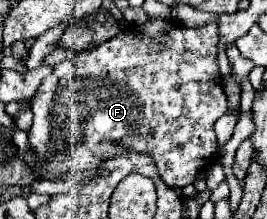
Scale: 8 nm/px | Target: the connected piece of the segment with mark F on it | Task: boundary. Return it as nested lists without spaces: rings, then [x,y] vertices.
[[[147,20],[141,26],[129,26],[127,30],[121,30],[115,38],[99,44],[97,48],[91,48],[87,52],[81,52],[73,58],[67,58],[59,64],[53,66],[53,72],[41,82],[41,86],[37,88],[33,102],[31,102],[31,112],[33,112],[33,126],[27,132],[27,142],[29,148],[37,154],[37,164],[29,166],[39,178],[59,178],[63,174],[77,174],[77,172],[85,172],[91,174],[95,172],[105,160],[109,160],[109,156],[117,156],[117,154],[125,154],[125,152],[141,152],[141,154],[151,154],[153,162],[157,166],[159,178],[169,184],[171,188],[183,188],[187,184],[193,184],[199,172],[209,170],[207,166],[211,166],[217,158],[217,138],[213,132],[213,124],[217,122],[217,118],[221,118],[227,110],[227,96],[221,88],[221,74],[219,74],[219,66],[217,66],[217,42],[219,42],[219,30],[215,22],[209,22],[205,26],[199,28],[187,28],[187,26],[175,26],[169,20]]]

